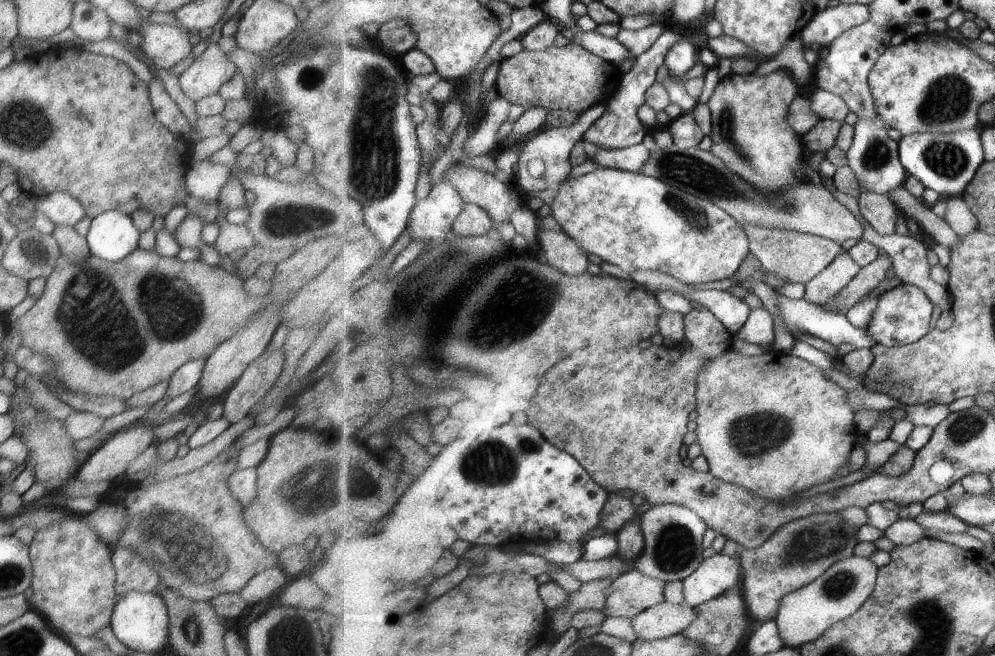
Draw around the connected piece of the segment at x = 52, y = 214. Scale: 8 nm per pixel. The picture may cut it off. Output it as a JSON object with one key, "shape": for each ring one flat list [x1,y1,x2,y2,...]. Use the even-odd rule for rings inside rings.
{"shape":[[64,192,38,197,36,211,46,215,56,226,74,227,80,220,83,220,83,217,87,216,84,206]]}

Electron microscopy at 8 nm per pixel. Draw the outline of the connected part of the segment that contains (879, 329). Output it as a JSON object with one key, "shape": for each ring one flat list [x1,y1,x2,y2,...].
{"shape":[[903,283,879,298,878,309,868,328,869,334,872,334,879,344,888,347,902,347,919,342,932,331,931,323,936,308,930,296,921,287]]}

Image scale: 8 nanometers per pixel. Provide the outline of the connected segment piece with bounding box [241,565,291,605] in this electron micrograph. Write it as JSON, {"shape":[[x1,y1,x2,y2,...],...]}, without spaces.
{"shape":[[278,565,274,568,265,569,264,572,260,572,256,576,252,576,248,580,248,584,242,588,241,595,248,605,256,604,256,602,269,598,281,588,285,588,290,580,283,568]]}

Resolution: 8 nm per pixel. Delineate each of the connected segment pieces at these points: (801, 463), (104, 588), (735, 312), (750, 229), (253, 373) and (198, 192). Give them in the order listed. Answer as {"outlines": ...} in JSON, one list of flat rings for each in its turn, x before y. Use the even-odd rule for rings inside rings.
{"outlines":[[[733,350,726,352,722,357,709,363,703,369,699,379,699,392,697,393,699,398,699,408,697,410,699,416,696,430,698,431,700,444,704,448,704,455,708,458,710,470,716,478,736,484,736,486,742,486,749,492,754,492,756,496,762,496,762,498,768,498,768,500,776,500,776,502,786,501,792,496,812,488,812,486,832,480,848,464,848,460,851,460,852,452,854,452,854,448,859,442,860,432,858,426,856,426,857,412,850,406,848,393,844,387,829,380,825,370,818,368,812,362,796,358,791,354,770,350,770,352,761,356,748,357]],[[68,514,64,520,36,531,29,548,34,572,31,603,56,631,90,637,109,626,117,596,113,550,82,522,81,514]],[[700,290,679,294,712,310,735,336,746,326,753,312,744,300,726,291]],[[751,223,744,224,743,228,751,241,751,253,760,260,768,272,789,283,803,285,810,283,825,272,828,266,836,264,837,259,845,254,842,244,819,235,787,229,768,229]],[[282,347,278,350,266,349,245,369,234,388,226,394,224,405,220,408,229,424,235,424,249,415,250,407,274,387,285,363,286,354]],[[209,159,191,162,186,174,187,190,193,197,214,202,230,176,226,166]]]}

